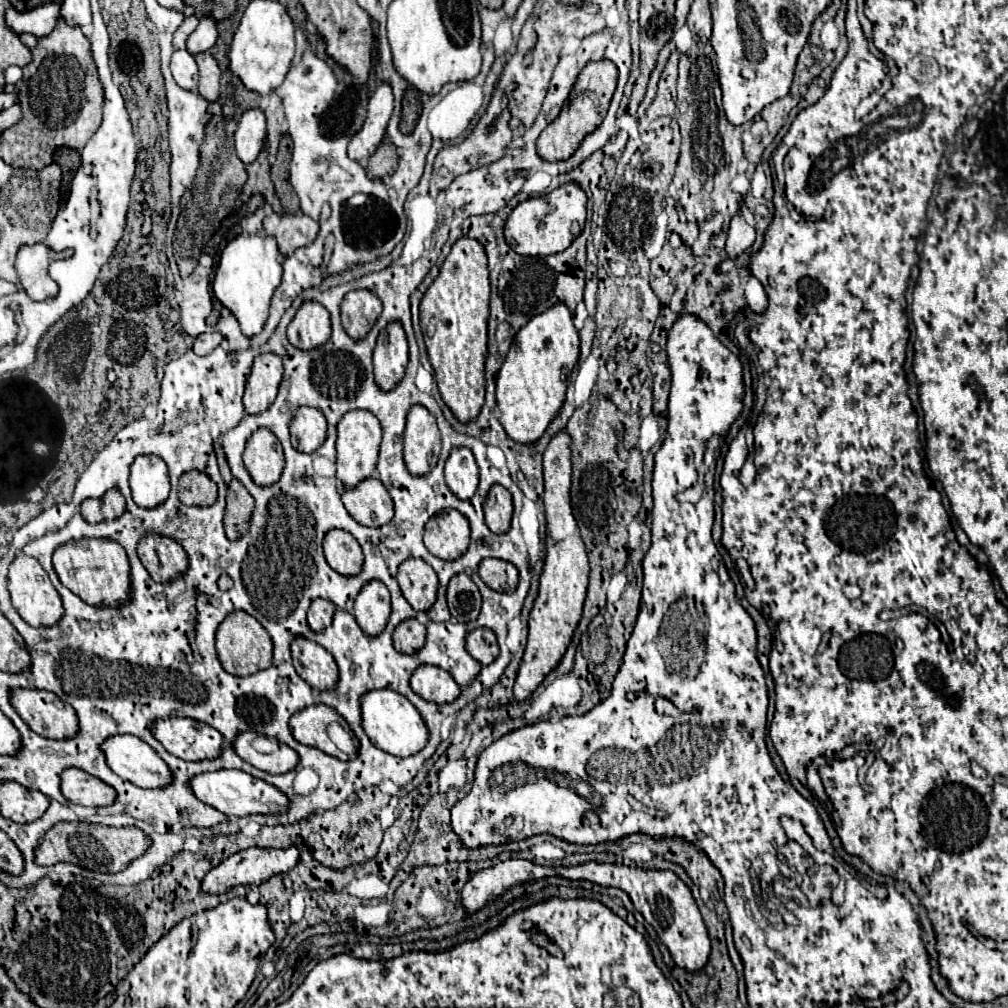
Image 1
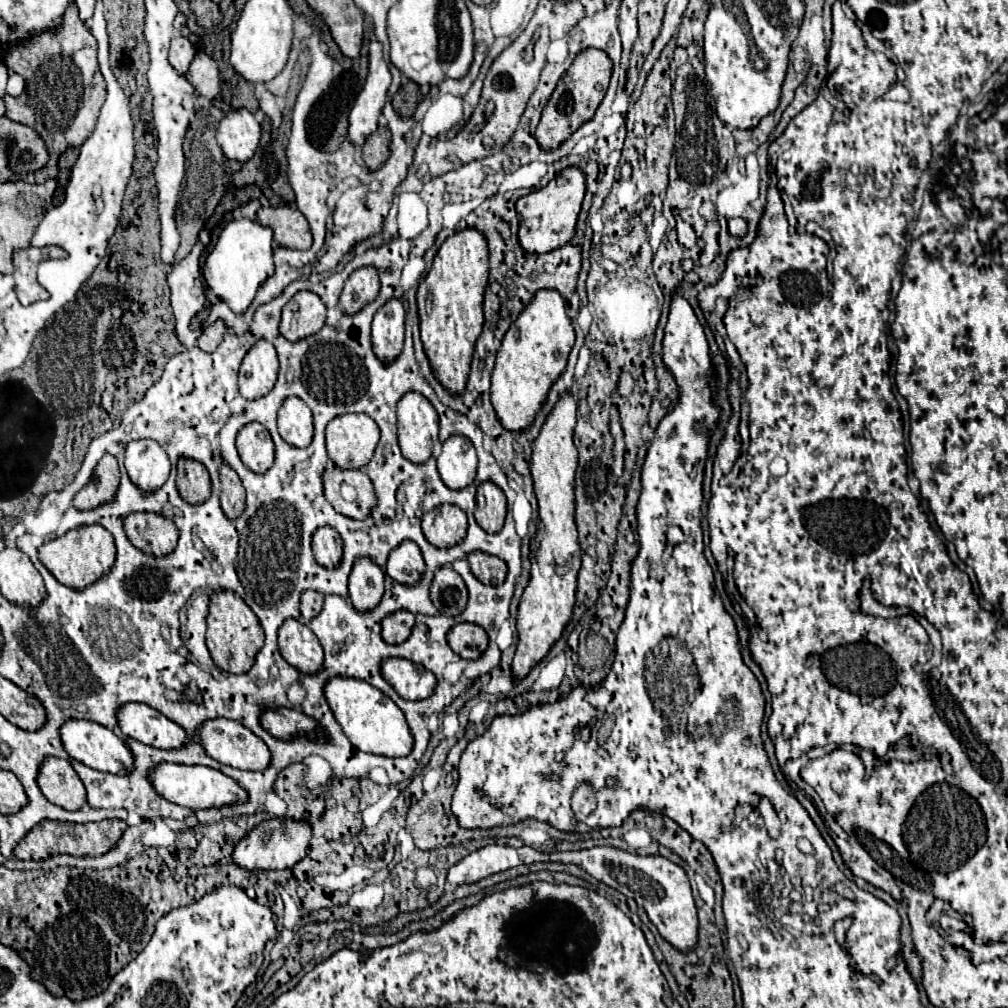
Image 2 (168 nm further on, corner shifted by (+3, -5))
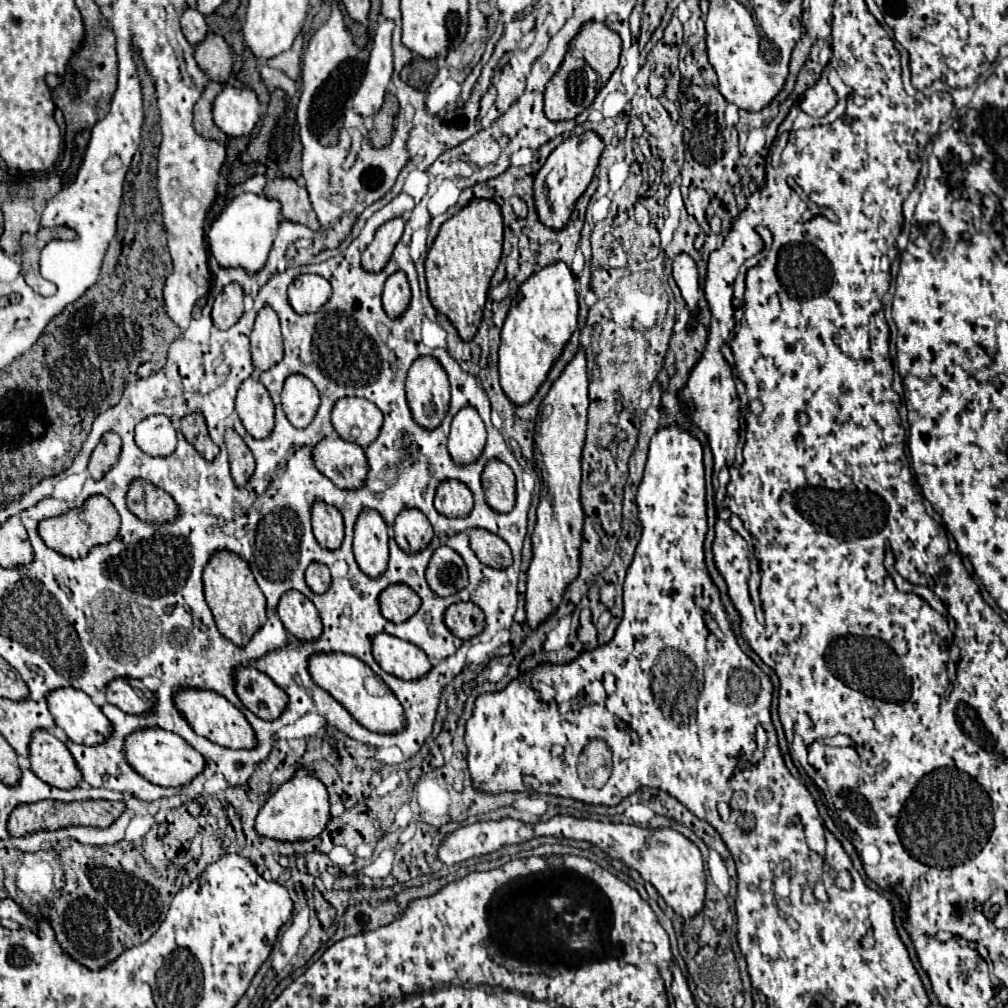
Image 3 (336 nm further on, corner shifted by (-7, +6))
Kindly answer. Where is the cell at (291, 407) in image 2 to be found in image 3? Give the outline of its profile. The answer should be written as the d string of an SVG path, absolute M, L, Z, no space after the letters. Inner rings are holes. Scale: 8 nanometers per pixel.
M291 375L283 385L281 403L289 423L297 429L303 429L315 419L319 409L319 391L307 377Z

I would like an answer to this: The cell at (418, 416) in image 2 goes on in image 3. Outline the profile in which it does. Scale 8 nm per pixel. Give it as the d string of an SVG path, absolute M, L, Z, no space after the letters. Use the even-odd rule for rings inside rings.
M419 357L407 373L407 403L417 425L435 429L449 409L449 379L433 357Z

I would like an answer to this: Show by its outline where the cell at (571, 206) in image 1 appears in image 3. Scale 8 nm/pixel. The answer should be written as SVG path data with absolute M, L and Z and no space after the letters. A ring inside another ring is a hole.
M585 131L583 135L565 139L549 155L545 165L539 169L535 177L535 185L533 185L535 209L543 225L547 225L549 229L563 229L563 225L567 225L577 199L585 193L585 189L589 187L595 175L601 153L603 153L603 141L593 131Z

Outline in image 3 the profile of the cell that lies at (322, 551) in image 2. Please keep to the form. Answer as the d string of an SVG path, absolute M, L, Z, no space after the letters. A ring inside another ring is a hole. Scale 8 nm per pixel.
M317 503L311 511L313 533L323 549L339 549L343 543L343 517L341 513L325 503Z

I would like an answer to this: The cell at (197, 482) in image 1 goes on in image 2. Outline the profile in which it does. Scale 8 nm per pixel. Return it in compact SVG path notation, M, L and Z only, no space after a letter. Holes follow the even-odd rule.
M181 456L177 462L177 488L185 500L197 504L211 496L211 480L207 468L193 460Z

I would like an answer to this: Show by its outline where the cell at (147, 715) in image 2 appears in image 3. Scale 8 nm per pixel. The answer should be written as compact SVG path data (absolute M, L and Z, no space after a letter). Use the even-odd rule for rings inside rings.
M115 679L107 685L107 701L125 713L149 713L155 705L155 693L139 679Z

